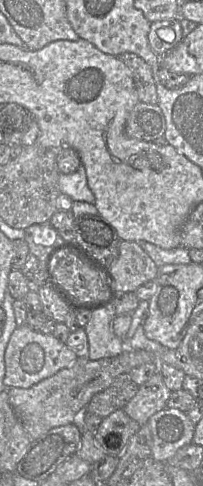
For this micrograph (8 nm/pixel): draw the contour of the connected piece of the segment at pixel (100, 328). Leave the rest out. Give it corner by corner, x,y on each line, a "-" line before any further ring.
113,307
110,310
100,308
92,312
89,322
84,327
88,340
88,359
95,361
102,358
111,358
123,352
124,341
111,330
111,321
114,317

